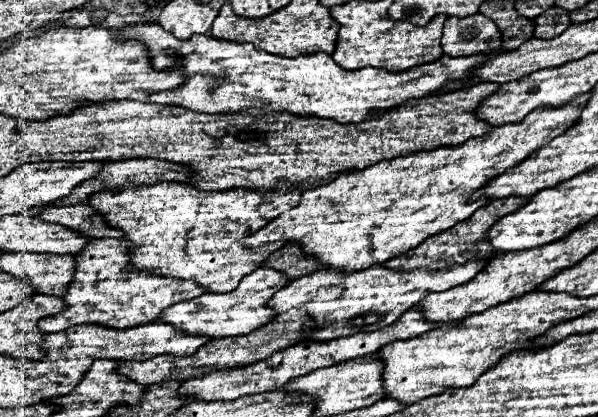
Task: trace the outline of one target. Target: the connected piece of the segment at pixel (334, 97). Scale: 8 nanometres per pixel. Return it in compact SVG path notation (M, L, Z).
M142 23L142 25L128 25L118 31L118 37L122 39L140 39L148 45L150 57L156 69L180 69L188 75L188 81L180 85L178 89L156 93L150 97L152 103L160 105L178 105L190 111L202 111L202 113L248 113L248 115L266 115L272 111L288 111L292 115L302 117L322 117L322 119L334 119L338 123L360 123L362 119L372 119L376 115L382 115L384 111L408 101L426 97L432 93L438 93L446 81L450 79L466 79L474 67L478 67L482 61L496 57L498 53L490 55L472 55L472 57L440 57L434 63L418 65L408 71L392 73L386 69L374 69L364 67L356 71L342 69L334 63L334 59L328 53L314 53L314 55L298 55L298 57L278 57L266 51L254 49L250 43L232 43L232 41L218 41L208 35L196 35L188 41L176 39L172 33L164 31L158 23Z

